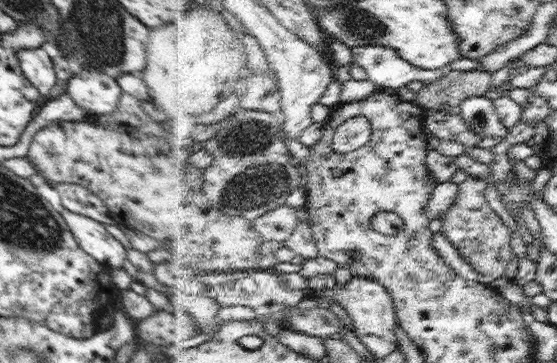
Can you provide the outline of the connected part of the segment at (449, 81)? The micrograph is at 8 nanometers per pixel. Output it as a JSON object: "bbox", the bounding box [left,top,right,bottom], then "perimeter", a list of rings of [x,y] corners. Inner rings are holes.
{"bbox":[417,70,493,110],"perimeter":[[[485,70],[451,71],[437,82],[426,84],[417,94],[417,102],[433,110],[461,107],[474,96],[485,96],[493,88],[493,74]]]}

